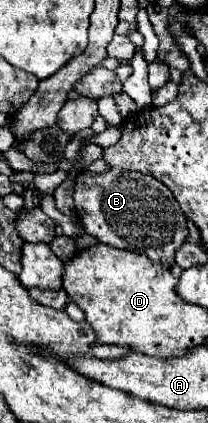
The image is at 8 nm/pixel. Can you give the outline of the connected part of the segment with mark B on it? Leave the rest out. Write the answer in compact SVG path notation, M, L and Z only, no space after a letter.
M97 160L75 178L73 200L85 232L99 242L147 254L167 268L175 266L175 252L187 240L189 232L181 206L163 182L133 170L109 168L105 160Z

